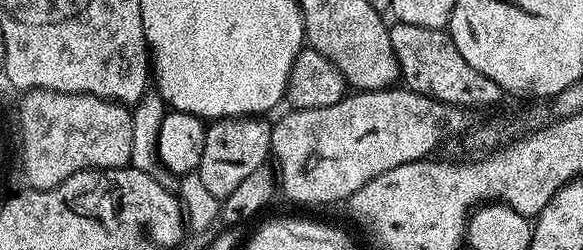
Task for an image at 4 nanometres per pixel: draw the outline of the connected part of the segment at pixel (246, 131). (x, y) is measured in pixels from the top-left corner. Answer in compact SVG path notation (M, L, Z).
M264 117L217 119L206 127L206 141L202 149L202 161L198 172L207 191L223 201L254 173L265 166L272 154L272 123Z

